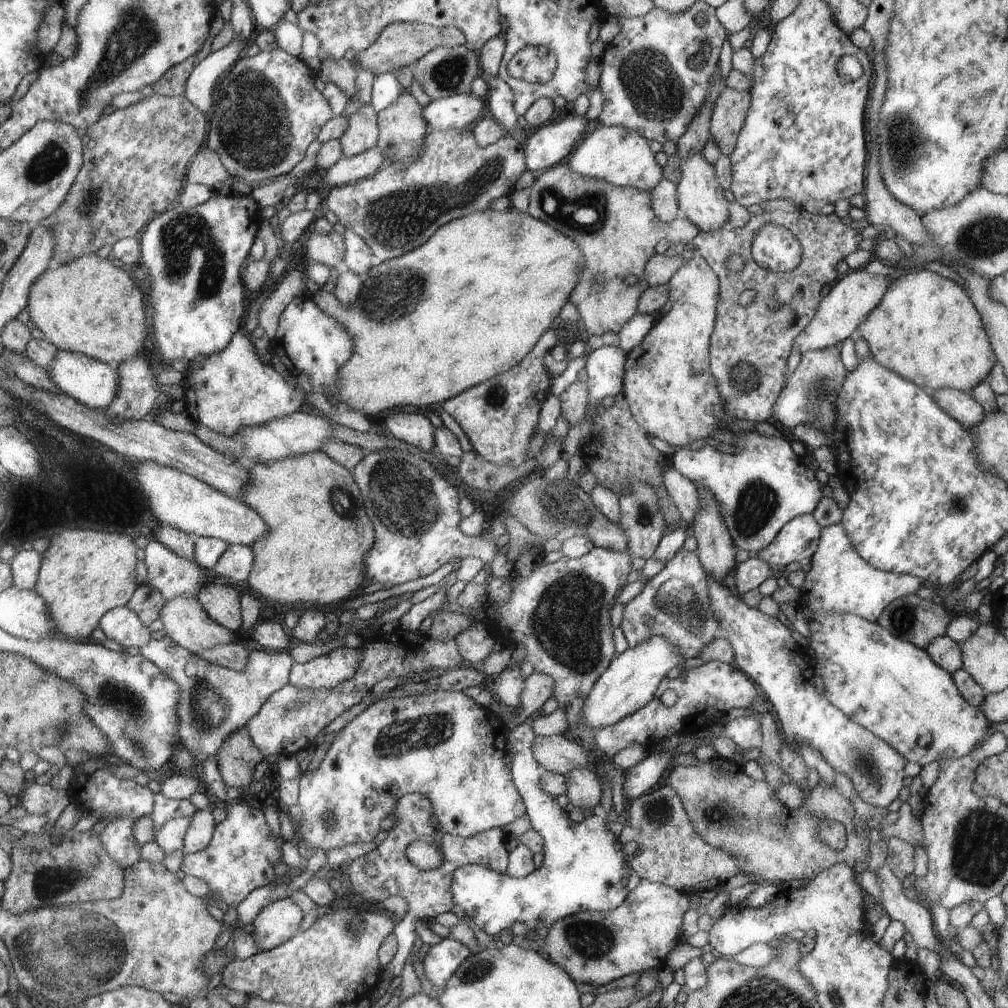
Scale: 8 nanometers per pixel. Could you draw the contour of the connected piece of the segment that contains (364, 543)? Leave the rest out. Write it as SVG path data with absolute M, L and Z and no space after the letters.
M321 450L248 465L248 470L249 481L243 488L241 500L258 512L269 527L268 534L252 544L255 560L247 578L248 586L270 602L293 604L299 610L341 605L347 598L352 598L352 592L357 594L368 583L365 554L375 543L376 529L364 510L364 498L351 471Z

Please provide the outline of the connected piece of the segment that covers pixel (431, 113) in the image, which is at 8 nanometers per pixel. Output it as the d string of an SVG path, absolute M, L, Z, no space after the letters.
M456 95L431 101L422 109L430 129L466 129L487 114L486 101L474 95Z

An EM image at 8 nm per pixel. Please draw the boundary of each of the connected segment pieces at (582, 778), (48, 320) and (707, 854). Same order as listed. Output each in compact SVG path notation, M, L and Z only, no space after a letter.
M573 769L567 772L567 789L565 795L577 809L591 813L595 806L600 804L602 798L602 780L597 776L596 769Z
M96 253L79 256L76 260L62 263L44 271L29 290L29 302L26 308L31 321L44 334L46 340L57 346L60 351L86 355L103 363L120 364L134 358L146 340L146 310L142 292L136 288L136 282L124 270L116 268L108 259Z
M664 783L654 792L639 796L627 805L628 810L622 817L624 828L618 838L629 865L641 879L695 894L723 886L729 878L742 872L734 855L700 838L688 818L681 797L670 785Z

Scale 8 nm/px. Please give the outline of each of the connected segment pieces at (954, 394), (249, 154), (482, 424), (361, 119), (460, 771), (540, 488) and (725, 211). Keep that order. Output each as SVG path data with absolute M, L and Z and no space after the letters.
M943 388L935 390L933 399L945 409L954 420L957 420L966 430L982 420L985 410L972 398L970 392L958 389Z
M274 49L273 51L260 51L259 54L256 54L254 57L240 56L240 58L235 62L235 64L230 68L228 73L221 78L222 84L220 84L220 90L218 94L218 100L216 100L215 113L211 115L210 119L210 130L209 130L209 140L208 146L211 149L214 149L223 160L223 163L226 164L226 168L229 169L230 175L234 178L242 177L242 180L250 182L250 185L253 182L262 182L264 178L274 178L274 176L282 176L282 174L288 174L298 162L304 162L302 156L306 152L306 148L316 140L316 136L319 136L318 130L321 130L326 123L332 119L332 112L330 112L330 103L326 98L322 98L322 94L314 88L314 76L310 72L310 68L300 62L300 57L295 57L291 53L284 52L282 49Z
M545 332L532 351L508 372L466 389L442 404L458 422L476 451L484 460L499 467L520 467L527 459L529 444L538 424L540 406L548 396L551 374L542 362L544 354L558 342L556 334Z
M371 104L361 106L350 116L349 128L339 138L344 157L353 157L376 147L380 140L379 112Z
M434 691L430 694L410 695L409 697L398 697L392 694L386 699L373 703L341 729L318 770L314 772L307 770L301 774L297 804L299 804L303 812L303 819L306 822L304 822L302 830L297 830L297 839L306 844L312 852L316 852L318 848L327 852L331 848L338 848L348 843L374 841L374 838L381 830L380 822L382 822L382 818L389 816L394 805L404 795L409 795L410 793L425 794L432 801L433 814L439 820L436 832L442 835L451 834L455 837L471 837L490 829L508 826L516 818L524 816L524 812L528 810L525 808L525 801L522 800L517 785L512 784L511 768L508 768L506 762L502 760L506 756L506 727L502 726L502 722L496 718L496 714L488 714L488 710L484 710L484 707L480 708L471 697L468 697L462 691Z
M532 475L524 480L523 486L514 494L505 498L504 511L514 515L530 533L538 533L544 538L557 538L560 542L566 539L587 536L596 547L614 549L614 552L627 552L629 540L623 528L618 524L610 522L591 501L582 487L570 485L565 478L555 484L549 484L542 479L542 475Z
M694 153L691 158L681 161L681 179L677 184L677 203L681 217L688 219L702 232L709 233L727 227L730 220L731 203L725 196L716 175L716 168L709 164L702 153Z

